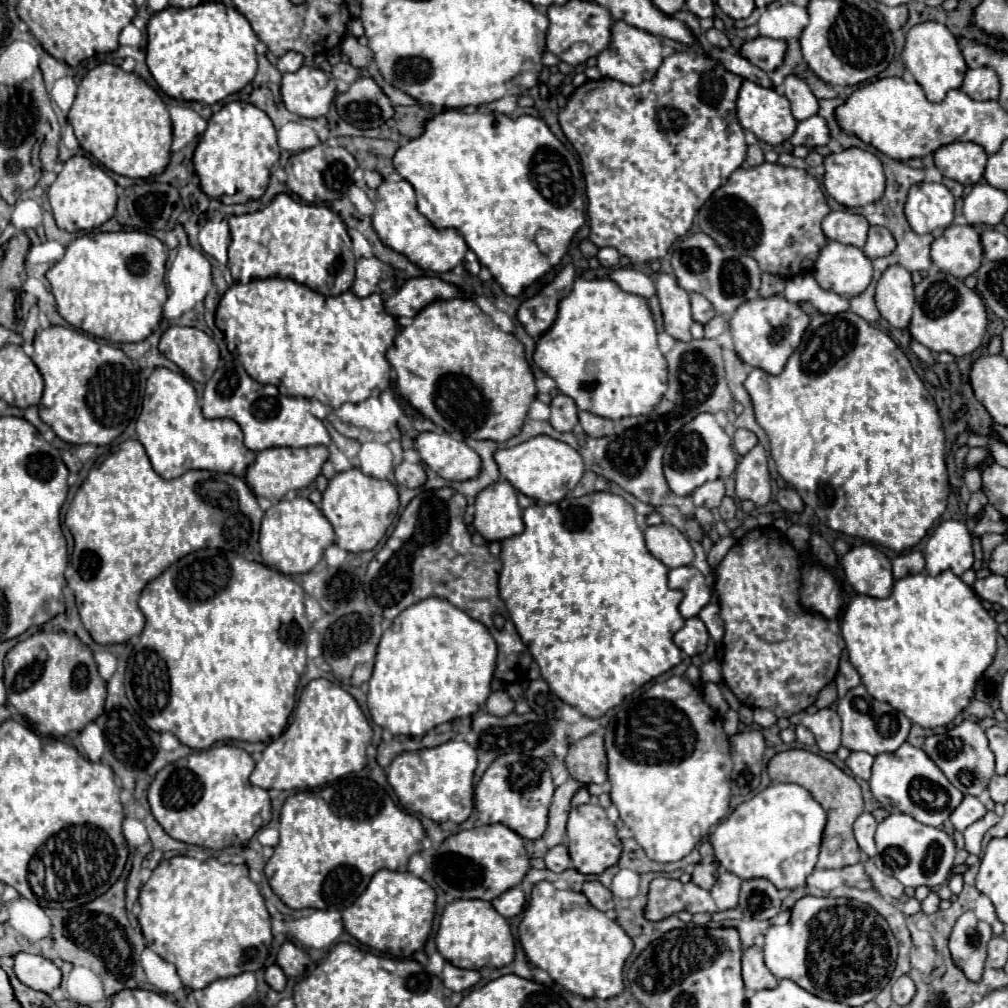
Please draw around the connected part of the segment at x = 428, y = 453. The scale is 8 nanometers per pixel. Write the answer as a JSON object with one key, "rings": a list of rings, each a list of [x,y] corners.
{"rings":[[[422,432],[416,438],[414,448],[418,450],[420,460],[446,480],[464,482],[480,474],[480,456],[466,442],[456,440],[450,434]]]}

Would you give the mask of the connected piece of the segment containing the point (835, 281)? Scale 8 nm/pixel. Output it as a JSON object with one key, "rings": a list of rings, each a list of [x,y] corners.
{"rings":[[[828,242],[820,252],[812,274],[822,288],[852,298],[870,286],[872,260],[856,246]]]}

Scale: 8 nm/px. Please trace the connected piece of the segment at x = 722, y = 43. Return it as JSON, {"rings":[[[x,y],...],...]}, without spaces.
{"rings":[[[710,28],[704,36],[706,36],[706,40],[708,40],[712,46],[720,46],[720,48],[728,48],[728,46],[730,46],[730,40],[726,38],[726,34],[720,32],[720,30],[716,30],[716,28]]]}

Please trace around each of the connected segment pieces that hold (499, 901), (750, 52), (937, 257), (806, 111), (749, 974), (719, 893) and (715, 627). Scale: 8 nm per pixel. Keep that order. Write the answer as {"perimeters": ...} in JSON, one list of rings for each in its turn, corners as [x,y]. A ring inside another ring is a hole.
{"perimeters":[[[[510,888],[506,894],[498,896],[492,900],[492,906],[504,916],[504,918],[514,918],[518,916],[522,910],[524,910],[524,904],[526,904],[526,898],[524,898],[524,892],[522,888]]],[[[754,38],[744,42],[740,54],[746,56],[750,62],[754,62],[764,72],[772,72],[780,66],[782,58],[786,56],[786,40],[774,40],[774,38]]],[[[952,224],[946,228],[942,238],[932,244],[932,262],[956,278],[966,278],[982,264],[980,234],[974,226]]],[[[788,76],[782,84],[782,92],[790,100],[790,110],[798,122],[806,120],[818,112],[818,100],[814,98],[812,90],[808,88],[808,84],[804,80],[800,80],[796,76]]],[[[750,946],[742,954],[742,978],[748,990],[764,990],[764,988],[774,988],[778,986],[778,980],[774,974],[766,968],[762,948]]],[[[722,872],[718,876],[716,884],[710,888],[710,894],[712,894],[718,910],[736,908],[738,894],[740,894],[740,884],[742,884],[742,880],[732,872]]],[[[706,604],[706,606],[700,610],[698,616],[700,616],[700,620],[706,624],[712,640],[714,640],[716,644],[720,644],[720,642],[722,642],[722,636],[724,636],[724,622],[722,622],[722,618],[720,618],[720,608],[718,608],[718,604]]]]}

